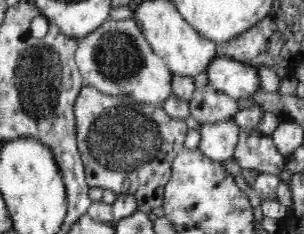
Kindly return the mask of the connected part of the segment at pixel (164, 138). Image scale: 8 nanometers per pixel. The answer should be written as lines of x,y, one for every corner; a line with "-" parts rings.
83,86
78,96
78,100
76,100
76,106
74,106
74,114
76,121
76,137
78,137
78,150
80,151
80,156
85,168
85,179
90,185
90,188
107,188
108,190
112,190
117,196
130,195
130,197
133,197
137,201
139,211
146,214
151,213
154,208
163,206
164,201
167,198
166,186
168,186
170,178
172,178
172,164
176,156
178,156
182,150
182,143
184,142
184,138
186,138
186,134
190,132
188,124
186,124
184,120
172,118
163,107
152,106
151,104
141,104
132,100
130,97
108,96
93,86

